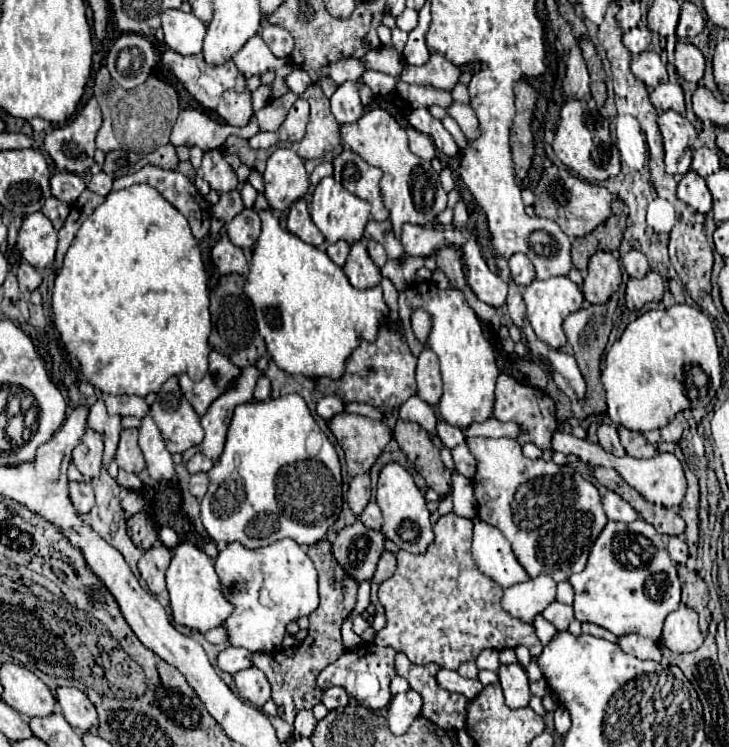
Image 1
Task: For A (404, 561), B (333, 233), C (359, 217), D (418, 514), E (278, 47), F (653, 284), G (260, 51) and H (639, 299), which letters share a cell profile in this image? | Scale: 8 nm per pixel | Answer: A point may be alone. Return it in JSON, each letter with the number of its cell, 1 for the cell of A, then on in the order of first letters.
{"A":1,"B":2,"C":2,"D":3,"E":4,"F":5,"G":6,"H":5}

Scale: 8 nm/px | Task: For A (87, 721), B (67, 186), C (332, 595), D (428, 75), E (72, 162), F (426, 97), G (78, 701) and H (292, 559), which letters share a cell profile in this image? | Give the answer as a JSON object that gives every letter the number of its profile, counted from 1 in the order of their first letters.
{"A":1,"B":2,"C":3,"D":4,"E":5,"F":6,"G":1,"H":7}

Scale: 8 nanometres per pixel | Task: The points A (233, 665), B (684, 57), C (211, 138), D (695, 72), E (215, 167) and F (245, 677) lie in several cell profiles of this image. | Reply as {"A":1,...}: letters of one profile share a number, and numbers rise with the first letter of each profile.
{"A":1,"B":2,"C":3,"D":2,"E":4,"F":5}

